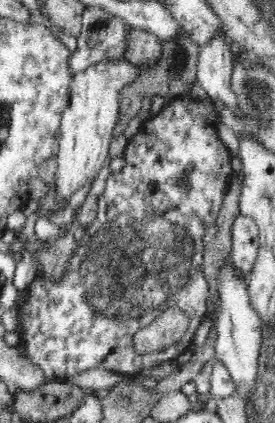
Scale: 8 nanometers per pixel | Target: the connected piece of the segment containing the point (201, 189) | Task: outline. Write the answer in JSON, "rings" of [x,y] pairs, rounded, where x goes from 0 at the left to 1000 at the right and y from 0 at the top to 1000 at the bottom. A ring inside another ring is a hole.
{"rings":[[[691,222],[651,229],[647,236],[615,239],[571,272],[542,281],[538,288],[516,291],[502,312],[484,319],[465,343],[458,343],[447,366],[458,390],[429,409],[407,407],[393,416],[378,456],[364,459],[353,470],[349,518],[313,537],[298,574],[284,584],[284,593],[269,589],[269,598],[247,612],[247,626],[225,641],[222,655],[196,657],[160,650],[153,660],[124,662],[124,669],[109,674],[102,697],[95,697],[95,716],[87,716],[80,740],[73,740],[73,783],[87,792],[87,806],[102,811],[95,832],[98,839],[109,839],[105,849],[164,884],[167,894],[233,891],[236,896],[258,896],[298,877],[338,870],[385,872],[422,884],[498,884],[527,872],[545,875],[560,863],[575,863],[585,856],[644,849],[676,825],[687,825],[713,778],[753,754],[749,735],[756,735],[756,726],[749,721],[756,721],[760,674],[745,650],[735,645],[745,577],[778,541],[785,511],[822,461],[833,428],[851,416],[836,359],[807,340],[800,324],[785,314],[793,291],[796,281],[785,281],[785,255],[778,255],[775,239],[760,232],[724,236]],[[618,723],[651,726],[687,749],[687,771],[669,797],[585,832],[545,832],[531,839],[502,837],[487,825],[487,790],[505,778],[553,764],[553,754],[567,754]]]}

